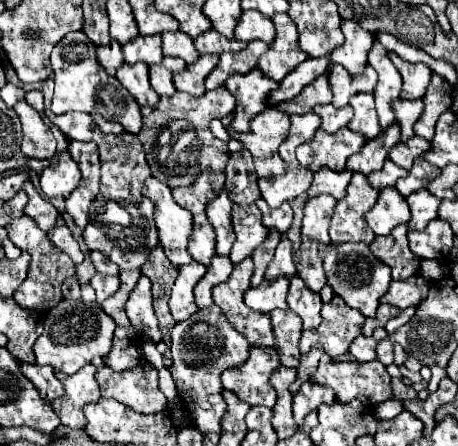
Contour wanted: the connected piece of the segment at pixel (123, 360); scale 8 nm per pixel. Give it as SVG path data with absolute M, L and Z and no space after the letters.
M49 99L45 101L45 115L53 121L53 125L57 125L57 129L69 137L69 139L77 139L77 141L95 141L99 145L99 155L101 155L101 197L97 199L97 209L95 213L91 213L91 219L83 231L83 239L87 243L89 249L101 251L105 257L109 257L111 261L115 261L115 265L119 265L121 269L121 287L117 293L113 293L107 301L101 303L103 311L109 313L109 317L115 319L117 329L115 329L115 341L113 341L113 349L111 353L103 359L105 365L109 365L113 371L127 371L131 367L135 367L141 361L141 355L135 347L137 341L137 333L131 325L131 321L125 315L125 303L129 299L129 293L133 291L133 287L137 285L139 277L141 277L141 265L147 261L149 251L159 243L159 235L155 229L155 221L153 221L153 207L151 199L143 197L141 189L143 189L143 181L151 175L149 165L145 161L145 153L143 147L139 143L139 139L131 133L121 133L121 135L107 135L103 133L95 121L91 119L89 113L65 113L65 115L53 115L51 107L49 107Z

